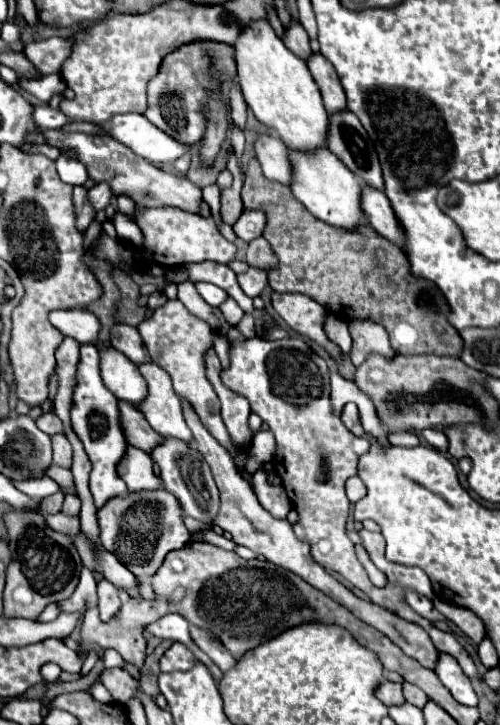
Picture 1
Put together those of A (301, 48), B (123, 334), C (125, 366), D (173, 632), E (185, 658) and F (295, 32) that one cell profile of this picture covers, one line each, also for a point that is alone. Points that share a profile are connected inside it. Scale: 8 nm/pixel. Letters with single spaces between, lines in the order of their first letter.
A F
B
C
D
E

